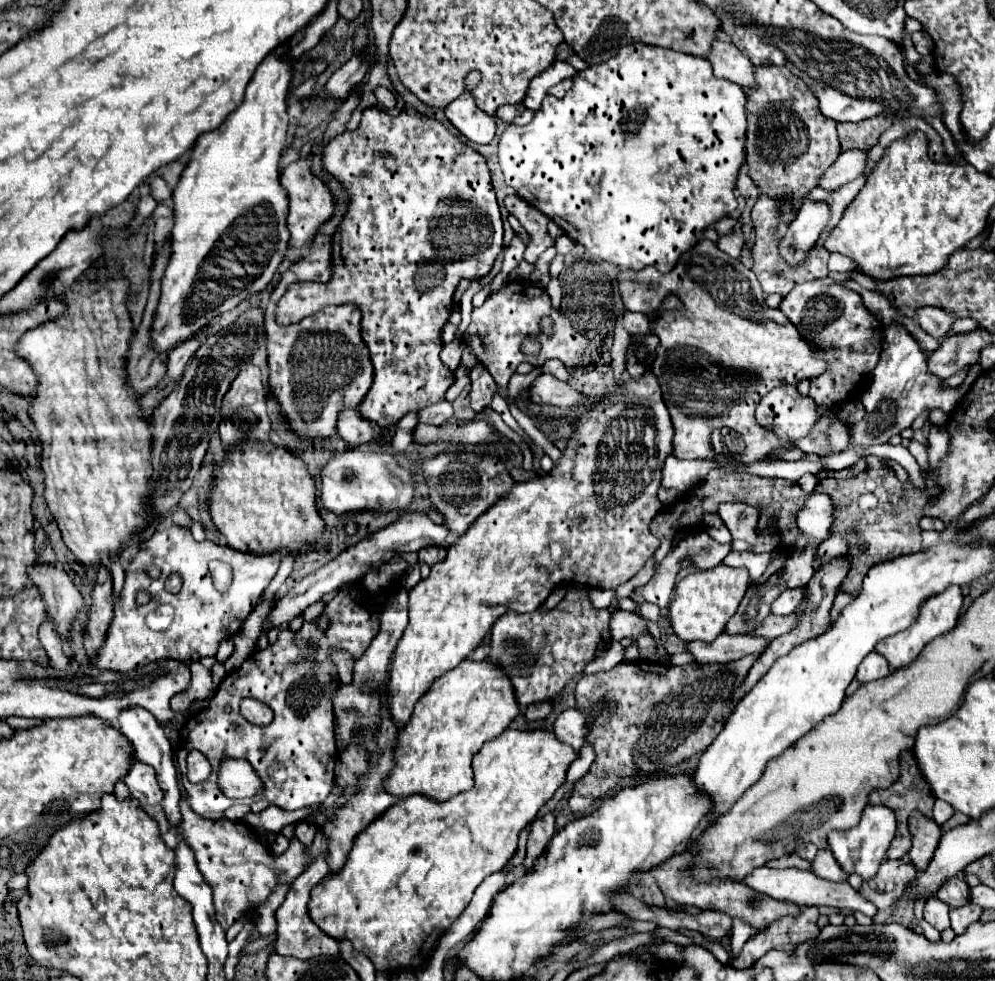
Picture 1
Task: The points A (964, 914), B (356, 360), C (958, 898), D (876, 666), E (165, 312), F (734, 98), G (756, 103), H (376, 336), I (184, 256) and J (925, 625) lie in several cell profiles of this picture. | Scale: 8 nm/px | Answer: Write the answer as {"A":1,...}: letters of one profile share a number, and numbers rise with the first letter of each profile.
{"A":1,"B":2,"C":3,"D":4,"E":5,"F":6,"G":7,"H":8,"I":5,"J":9}

